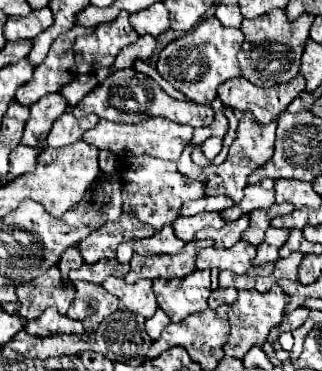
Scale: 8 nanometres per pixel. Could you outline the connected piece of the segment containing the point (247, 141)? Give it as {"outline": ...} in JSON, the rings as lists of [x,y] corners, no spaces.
{"outline":[[[243,111],[241,119],[239,119],[239,127],[237,127],[237,139],[233,141],[231,149],[229,149],[229,155],[227,159],[215,167],[215,165],[207,165],[201,173],[199,173],[199,167],[189,163],[189,161],[177,161],[177,167],[181,173],[193,177],[193,179],[205,179],[205,183],[209,183],[209,191],[207,195],[227,195],[231,197],[235,203],[239,203],[243,199],[243,189],[247,185],[247,177],[257,171],[263,163],[267,163],[271,157],[273,157],[273,147],[275,147],[275,127],[277,127],[277,121],[271,121],[271,123],[259,123],[251,111]]]}

